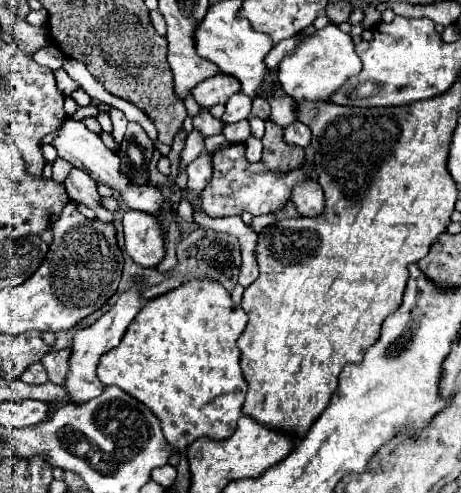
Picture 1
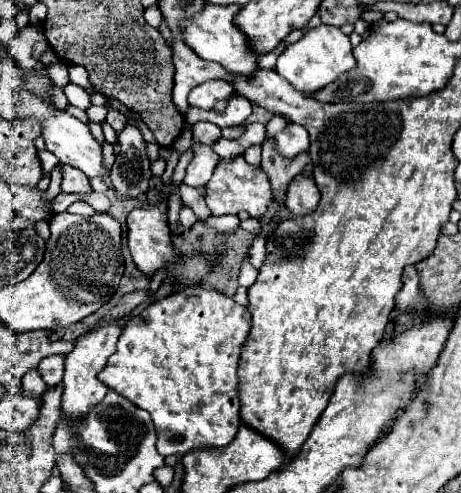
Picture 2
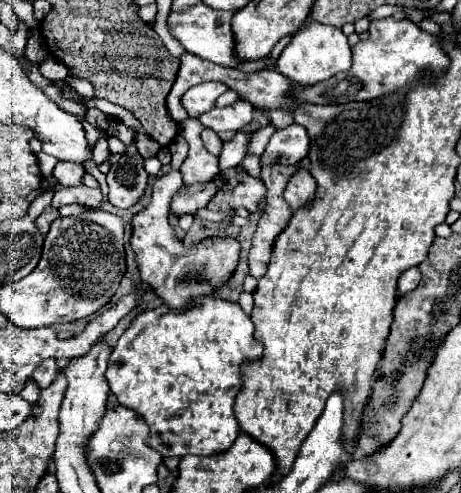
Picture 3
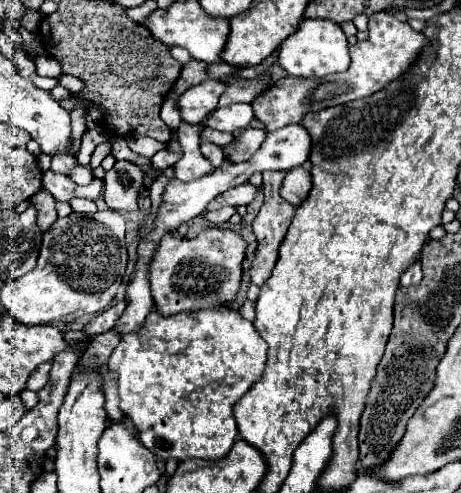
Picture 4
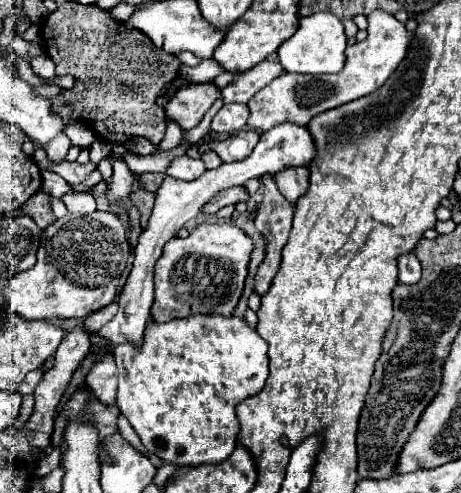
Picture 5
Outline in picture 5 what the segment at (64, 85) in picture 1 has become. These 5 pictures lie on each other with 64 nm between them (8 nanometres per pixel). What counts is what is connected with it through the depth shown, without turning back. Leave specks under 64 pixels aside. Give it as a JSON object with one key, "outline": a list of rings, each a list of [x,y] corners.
{"outline":[[[40,54],[40,56],[36,56],[36,58],[32,58],[30,60],[30,66],[34,68],[34,72],[38,74],[38,76],[42,76],[42,78],[46,78],[46,80],[52,80],[56,74],[54,74],[54,70],[56,70],[56,64],[50,60],[50,56],[46,56],[46,54]]]}

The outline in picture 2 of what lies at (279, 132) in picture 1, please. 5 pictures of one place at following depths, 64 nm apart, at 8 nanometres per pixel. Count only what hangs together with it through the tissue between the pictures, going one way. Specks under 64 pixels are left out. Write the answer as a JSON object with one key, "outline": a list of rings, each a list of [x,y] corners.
{"outline":[[[266,138],[262,142],[262,164],[260,166],[264,168],[264,172],[268,172],[278,202],[284,202],[286,186],[292,182],[292,178],[296,174],[300,174],[304,170],[304,166],[308,162],[310,162],[308,152],[300,152],[294,158],[286,158],[276,150],[276,144],[272,138]]]}

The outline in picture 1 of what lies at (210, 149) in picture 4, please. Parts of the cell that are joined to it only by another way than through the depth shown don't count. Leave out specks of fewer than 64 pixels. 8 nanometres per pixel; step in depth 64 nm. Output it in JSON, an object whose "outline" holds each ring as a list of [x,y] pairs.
{"outline":[[[204,106],[200,108],[200,112],[194,118],[194,128],[198,128],[204,136],[214,136],[214,134],[222,134],[224,122],[216,120]]]}

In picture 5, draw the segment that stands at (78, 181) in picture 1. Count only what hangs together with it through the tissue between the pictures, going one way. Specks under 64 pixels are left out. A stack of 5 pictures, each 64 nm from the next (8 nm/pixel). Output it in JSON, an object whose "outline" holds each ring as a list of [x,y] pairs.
{"outline":[[[60,134],[44,150],[46,150],[46,156],[48,156],[50,162],[60,162],[60,160],[66,158],[68,148],[70,148],[70,138],[66,134]]]}

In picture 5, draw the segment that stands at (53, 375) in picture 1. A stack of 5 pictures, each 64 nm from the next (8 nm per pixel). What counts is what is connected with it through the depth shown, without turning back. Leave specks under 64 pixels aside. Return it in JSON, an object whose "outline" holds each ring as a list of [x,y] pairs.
{"outline":[[[32,370],[26,378],[24,378],[24,384],[20,384],[20,388],[16,388],[20,394],[32,394],[34,390],[36,390],[36,386],[40,384],[40,380],[42,380],[42,376],[44,376],[44,370]]]}

